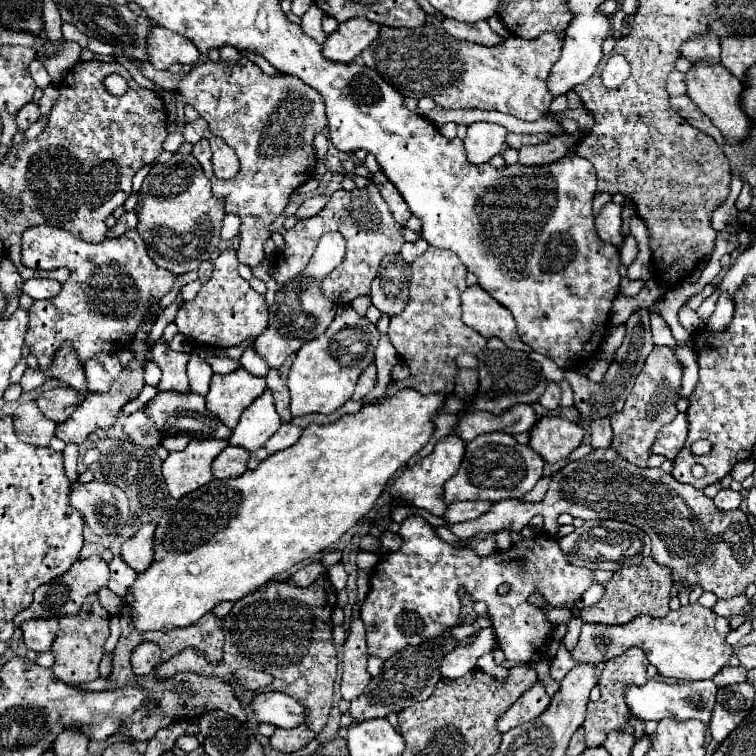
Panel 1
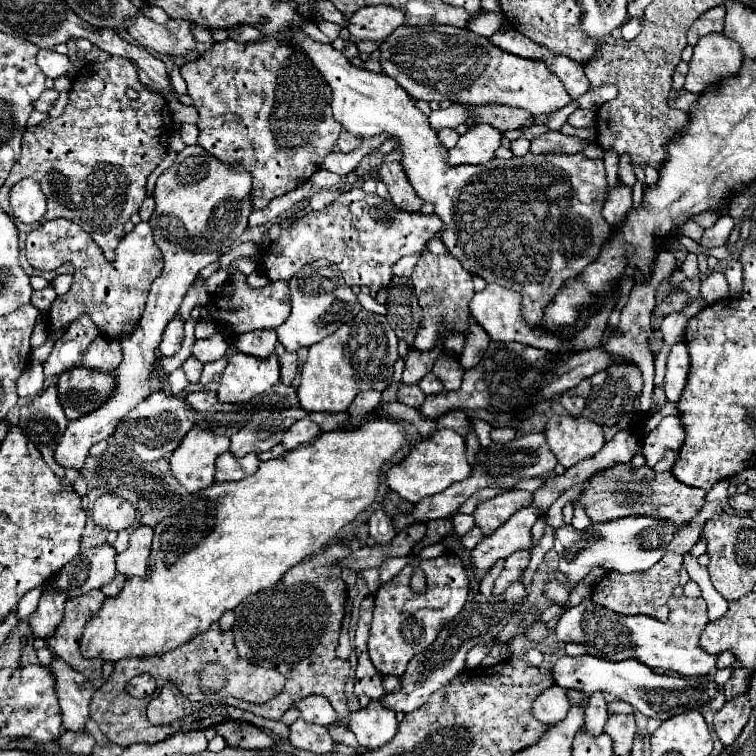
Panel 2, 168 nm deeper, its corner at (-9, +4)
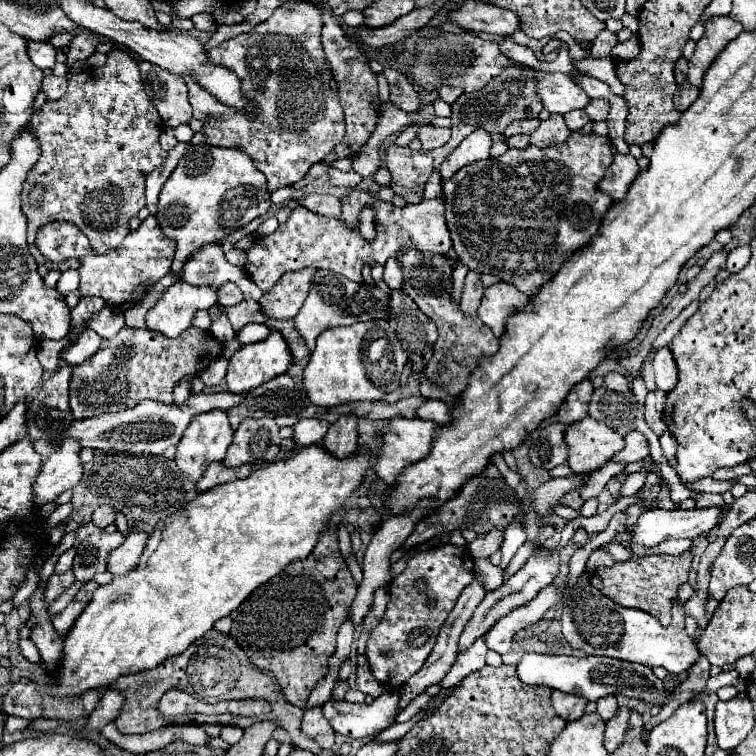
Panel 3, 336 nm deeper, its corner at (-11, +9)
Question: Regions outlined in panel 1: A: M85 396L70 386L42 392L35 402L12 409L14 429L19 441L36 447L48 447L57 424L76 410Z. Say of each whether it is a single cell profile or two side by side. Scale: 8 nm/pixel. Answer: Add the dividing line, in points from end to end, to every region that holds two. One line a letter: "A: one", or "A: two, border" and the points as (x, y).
A: two, border (35, 402), (35, 406), (56, 424)

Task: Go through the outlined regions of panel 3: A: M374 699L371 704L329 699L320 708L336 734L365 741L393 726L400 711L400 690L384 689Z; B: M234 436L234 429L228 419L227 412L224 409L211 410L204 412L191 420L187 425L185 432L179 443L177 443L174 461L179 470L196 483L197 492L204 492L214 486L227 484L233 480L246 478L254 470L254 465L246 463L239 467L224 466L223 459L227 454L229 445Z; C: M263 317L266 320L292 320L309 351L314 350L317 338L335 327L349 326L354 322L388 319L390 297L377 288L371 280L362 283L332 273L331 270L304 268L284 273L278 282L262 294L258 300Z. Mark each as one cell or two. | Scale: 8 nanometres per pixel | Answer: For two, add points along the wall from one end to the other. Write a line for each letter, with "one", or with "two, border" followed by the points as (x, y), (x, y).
A: one
B: two, border (222, 461), (213, 461), (196, 483)
C: two, border (316, 269), (310, 281), (306, 297), (295, 314), (294, 319)

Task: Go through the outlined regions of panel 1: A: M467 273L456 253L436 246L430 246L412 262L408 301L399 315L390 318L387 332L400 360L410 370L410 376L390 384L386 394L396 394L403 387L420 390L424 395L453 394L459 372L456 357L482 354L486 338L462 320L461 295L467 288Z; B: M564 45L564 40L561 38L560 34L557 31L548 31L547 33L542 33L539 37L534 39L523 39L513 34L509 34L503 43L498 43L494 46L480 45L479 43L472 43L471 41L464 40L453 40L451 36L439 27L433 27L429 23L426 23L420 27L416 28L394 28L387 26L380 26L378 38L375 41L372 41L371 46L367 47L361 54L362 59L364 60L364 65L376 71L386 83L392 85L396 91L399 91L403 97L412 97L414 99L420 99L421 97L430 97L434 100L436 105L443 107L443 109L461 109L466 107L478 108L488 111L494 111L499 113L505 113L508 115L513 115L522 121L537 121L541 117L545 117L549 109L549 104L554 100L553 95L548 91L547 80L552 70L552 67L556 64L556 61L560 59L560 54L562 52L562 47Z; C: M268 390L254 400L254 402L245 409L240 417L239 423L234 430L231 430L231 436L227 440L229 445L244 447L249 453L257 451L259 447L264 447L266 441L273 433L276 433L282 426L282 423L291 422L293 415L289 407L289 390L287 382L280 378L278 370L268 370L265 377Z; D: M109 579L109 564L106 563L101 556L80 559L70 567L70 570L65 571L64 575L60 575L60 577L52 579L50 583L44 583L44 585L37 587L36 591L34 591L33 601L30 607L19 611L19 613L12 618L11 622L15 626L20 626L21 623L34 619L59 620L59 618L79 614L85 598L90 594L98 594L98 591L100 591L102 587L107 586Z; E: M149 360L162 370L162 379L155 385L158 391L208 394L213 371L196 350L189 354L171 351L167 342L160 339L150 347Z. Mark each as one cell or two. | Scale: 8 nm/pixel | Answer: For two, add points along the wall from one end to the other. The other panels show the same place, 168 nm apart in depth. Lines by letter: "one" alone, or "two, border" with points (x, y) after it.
A: one
B: one
C: two, border (268, 389), (271, 391), (274, 399), (275, 411), (283, 422)
D: one
E: two, border (189, 354), (186, 363), (189, 391)

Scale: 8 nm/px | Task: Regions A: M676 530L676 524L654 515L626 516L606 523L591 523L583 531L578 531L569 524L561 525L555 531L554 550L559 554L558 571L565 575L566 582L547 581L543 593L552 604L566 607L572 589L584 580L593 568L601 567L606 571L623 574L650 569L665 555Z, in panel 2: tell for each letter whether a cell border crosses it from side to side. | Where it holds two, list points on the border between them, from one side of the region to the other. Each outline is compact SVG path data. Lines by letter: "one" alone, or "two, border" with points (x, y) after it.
A: one

